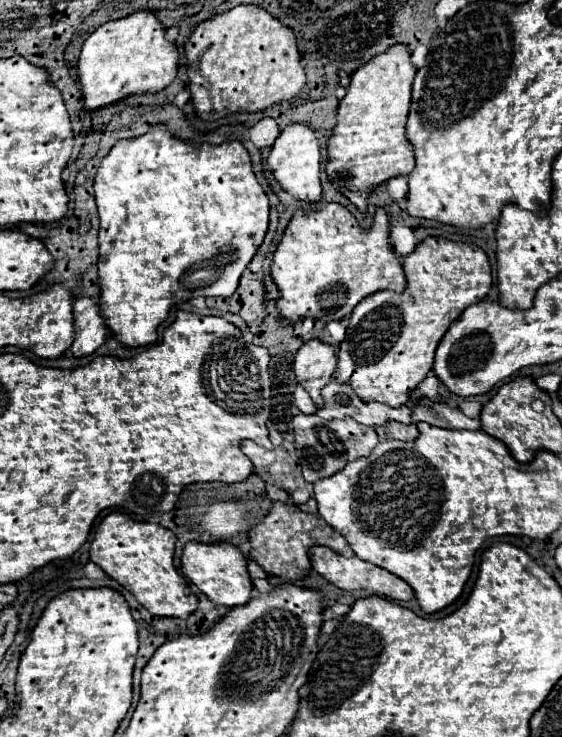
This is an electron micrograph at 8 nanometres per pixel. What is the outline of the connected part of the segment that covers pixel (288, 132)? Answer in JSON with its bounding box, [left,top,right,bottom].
[267,122,321,202]

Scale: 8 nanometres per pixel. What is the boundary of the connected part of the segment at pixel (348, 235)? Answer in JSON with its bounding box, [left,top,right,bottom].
[271,202,407,322]

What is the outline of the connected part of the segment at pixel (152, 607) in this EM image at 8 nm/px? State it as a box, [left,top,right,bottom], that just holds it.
[91,512,197,618]

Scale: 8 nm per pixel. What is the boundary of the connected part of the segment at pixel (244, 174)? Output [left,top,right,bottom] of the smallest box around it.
[95,124,269,346]

